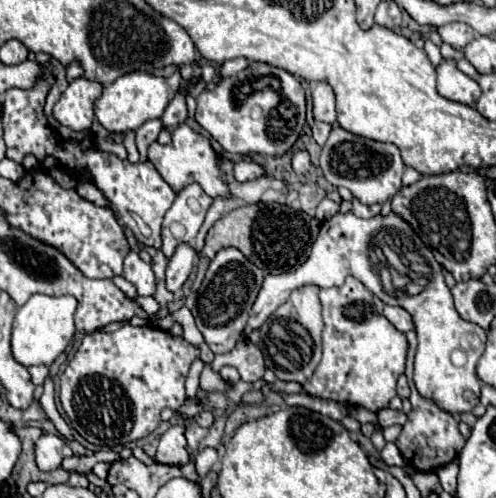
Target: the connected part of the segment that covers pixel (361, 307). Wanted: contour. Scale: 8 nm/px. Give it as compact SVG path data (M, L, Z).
M348 276L344 286L320 290L320 300L326 324L322 332L322 362L304 382L304 390L310 396L362 406L372 412L388 408L388 402L396 396L396 380L404 374L406 336L384 318L384 304L354 276Z

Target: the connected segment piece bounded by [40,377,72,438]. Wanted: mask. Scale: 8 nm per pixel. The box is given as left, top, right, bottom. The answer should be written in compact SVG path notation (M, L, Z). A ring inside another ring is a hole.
M47 377L44 384L44 391L40 396L40 406L44 408L44 412L48 414L48 418L54 422L54 426L66 436L66 438L72 438L72 434L70 434L70 428L68 428L68 424L64 422L64 418L58 414L58 410L56 410L55 404L55 389L53 381L50 377Z

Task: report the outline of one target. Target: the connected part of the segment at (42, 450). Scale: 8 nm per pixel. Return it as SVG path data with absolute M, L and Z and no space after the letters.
M42 434L36 442L36 464L40 470L54 470L60 466L62 458L72 456L70 446L64 438L54 434Z

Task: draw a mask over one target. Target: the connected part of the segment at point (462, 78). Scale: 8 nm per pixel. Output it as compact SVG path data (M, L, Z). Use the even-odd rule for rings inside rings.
M454 58L442 60L436 66L436 74L438 74L438 94L440 96L452 102L468 104L468 106L476 104L480 96L480 86L476 80L472 80L462 70L458 70Z

